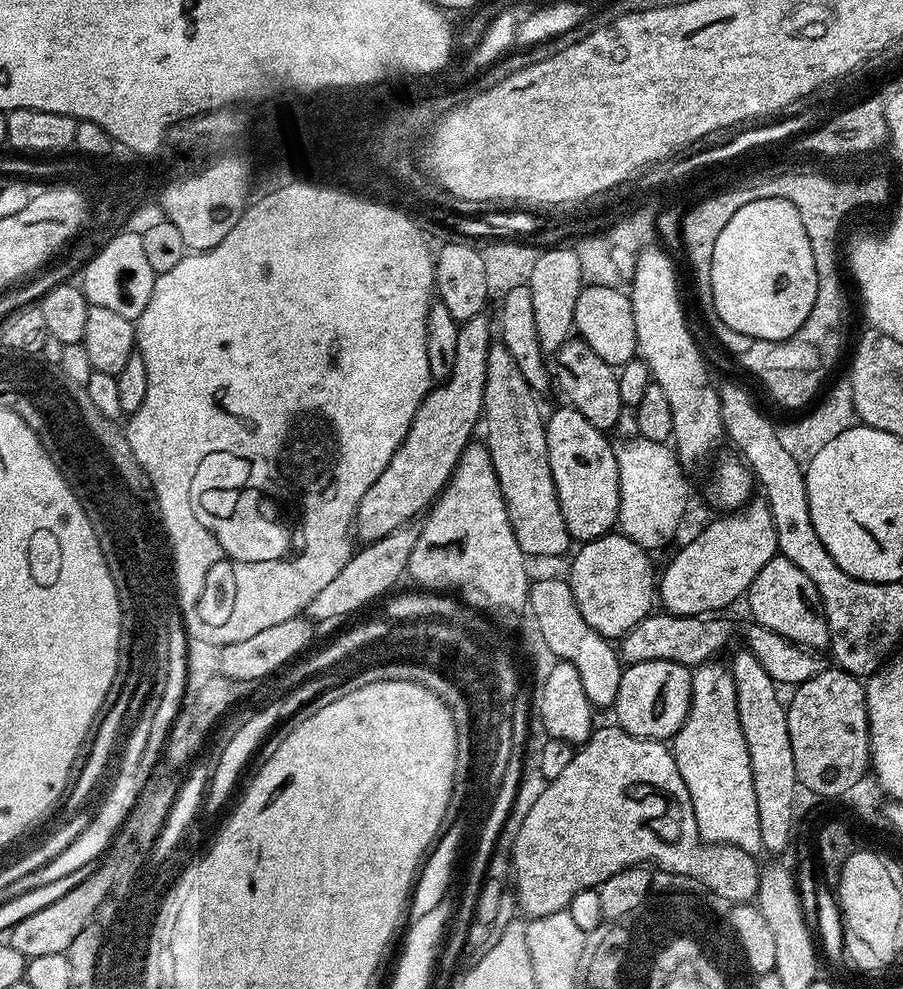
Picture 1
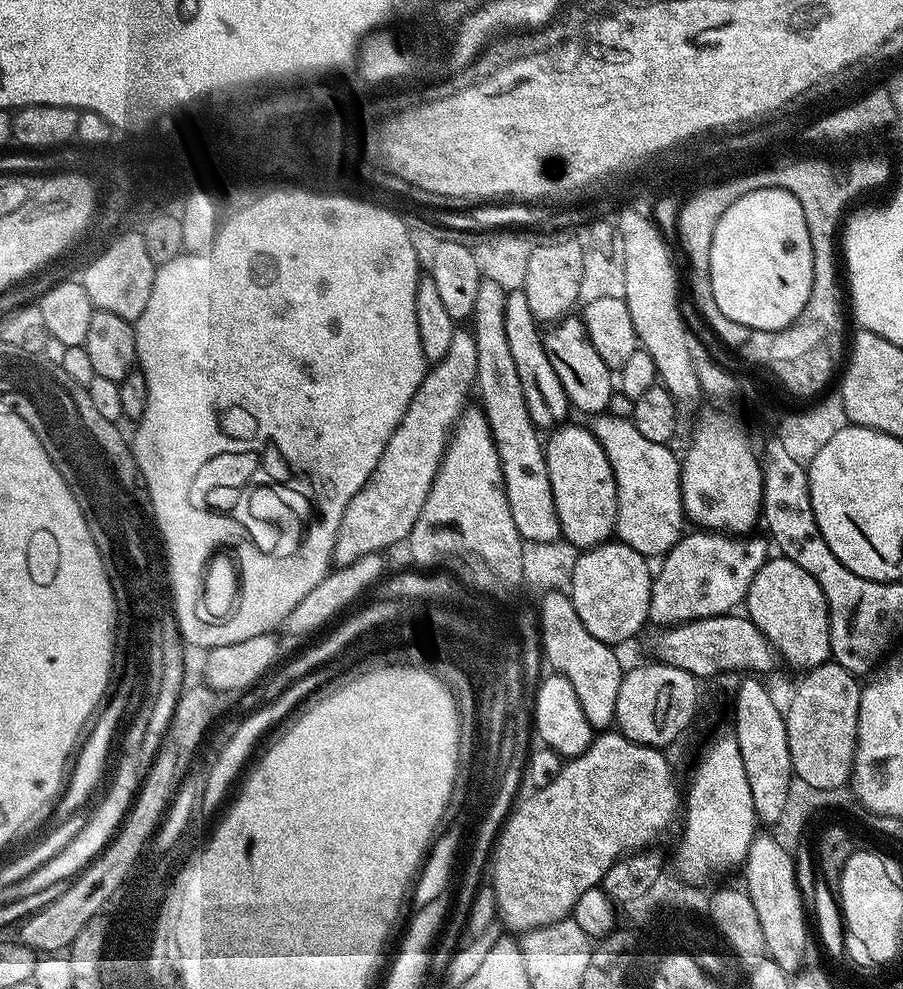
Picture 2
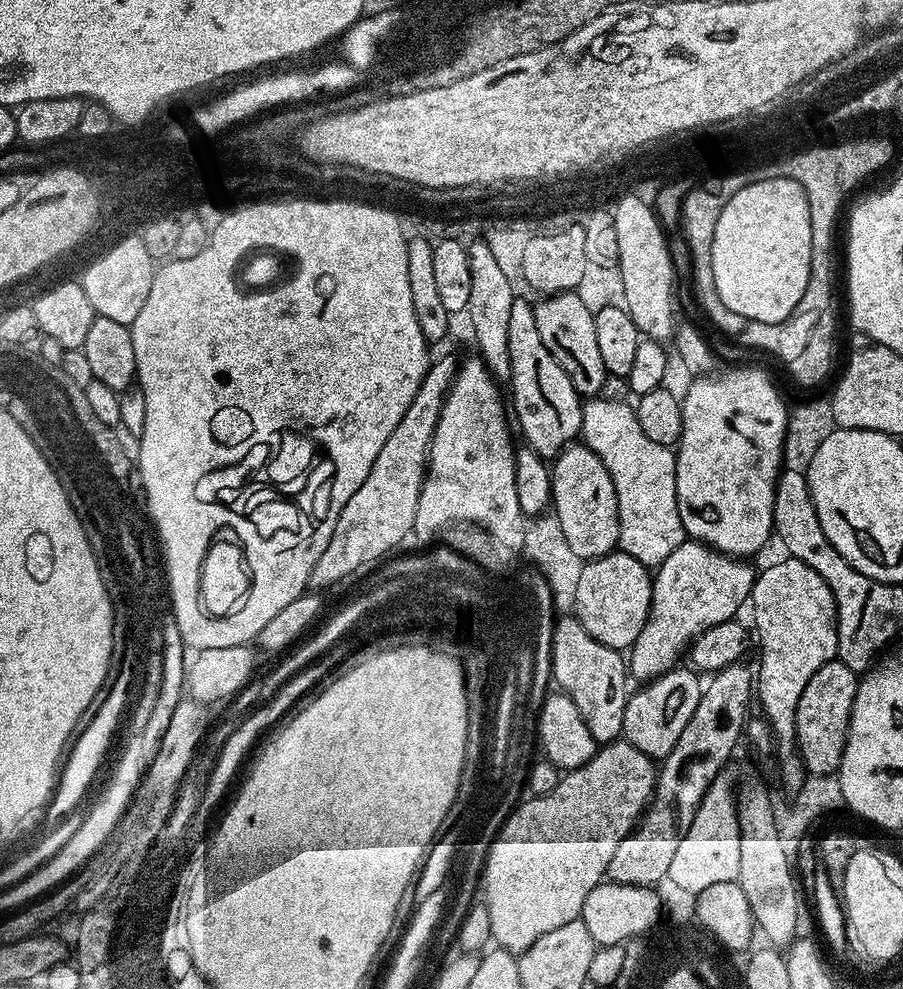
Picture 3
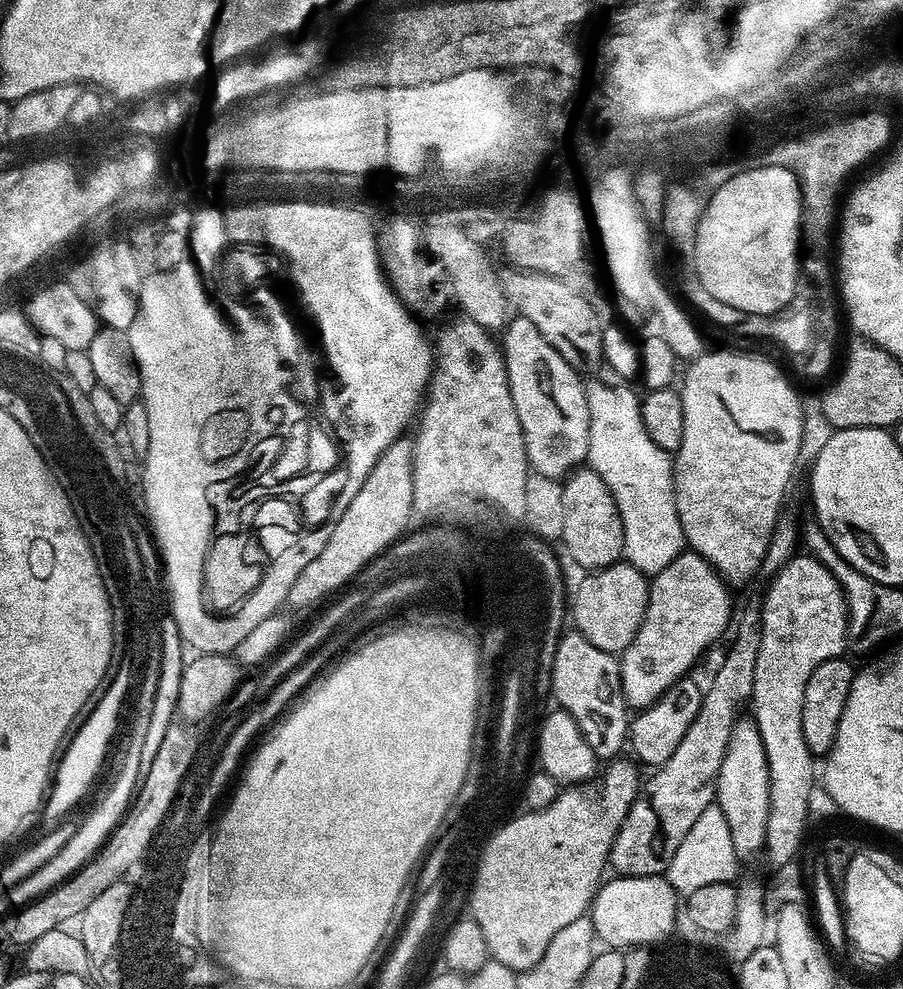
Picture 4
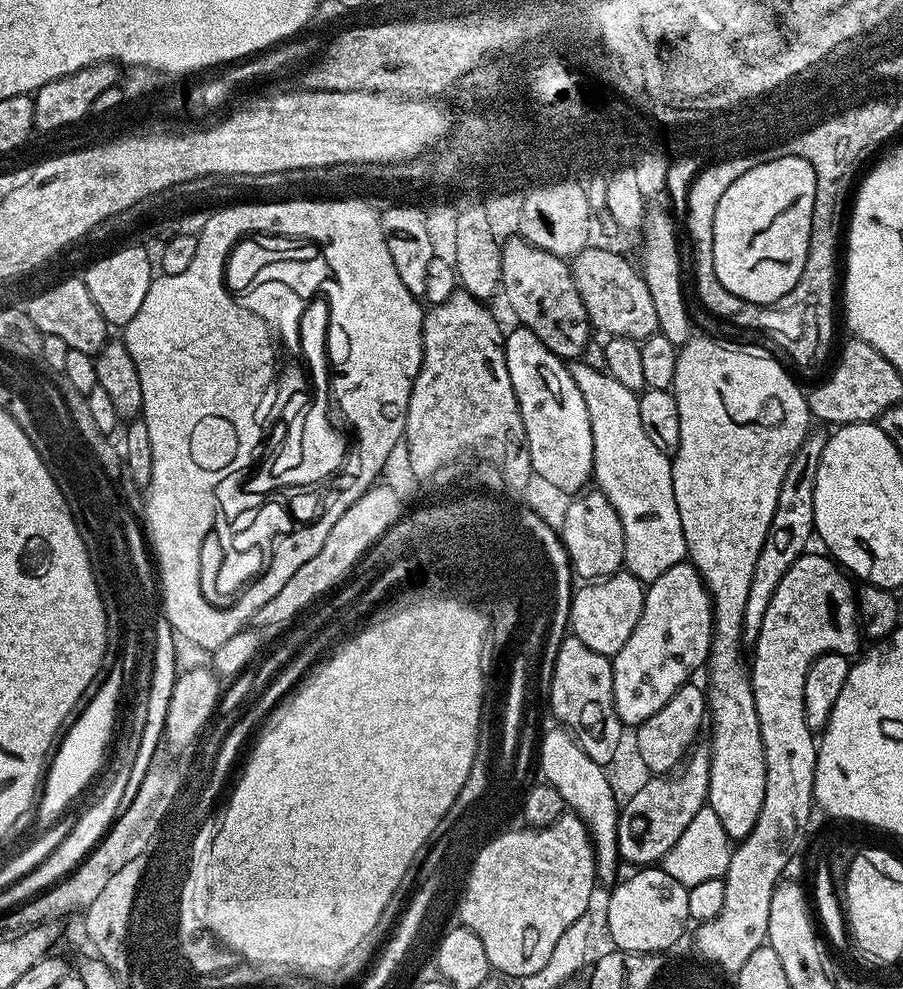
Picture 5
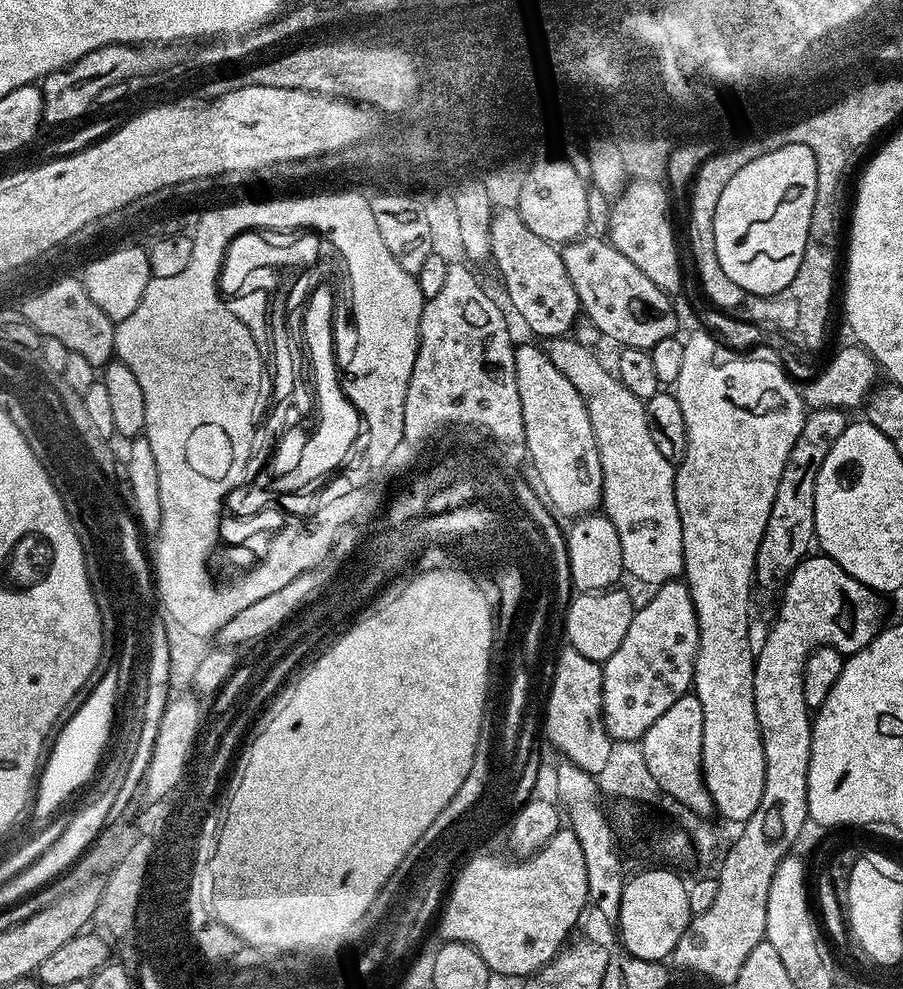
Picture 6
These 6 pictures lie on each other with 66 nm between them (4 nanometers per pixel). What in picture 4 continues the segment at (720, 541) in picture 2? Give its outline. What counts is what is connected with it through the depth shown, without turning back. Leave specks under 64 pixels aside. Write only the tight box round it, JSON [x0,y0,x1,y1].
[618,550,732,709]

